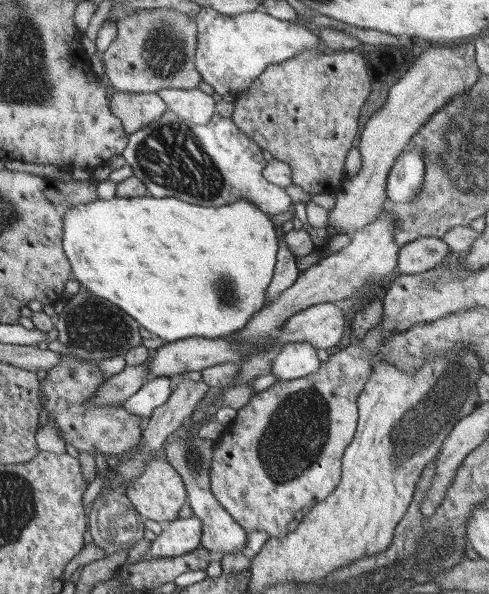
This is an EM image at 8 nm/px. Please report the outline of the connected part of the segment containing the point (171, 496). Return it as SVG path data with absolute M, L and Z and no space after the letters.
M154 458L147 462L144 472L129 484L124 483L124 485L127 486L127 497L144 519L150 518L163 525L176 520L180 508L186 502L187 488L183 476L168 461L161 458Z

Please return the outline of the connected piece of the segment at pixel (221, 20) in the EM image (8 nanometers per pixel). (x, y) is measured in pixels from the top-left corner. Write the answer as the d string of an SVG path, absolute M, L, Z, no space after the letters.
M203 7L195 16L195 21L198 24L195 64L203 78L202 84L203 81L207 82L215 92L226 98L246 91L270 64L295 58L304 49L318 53L327 51L313 31L260 10L226 15L216 9Z

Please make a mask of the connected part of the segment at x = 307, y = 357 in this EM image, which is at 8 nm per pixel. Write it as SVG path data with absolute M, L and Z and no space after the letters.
M309 342L285 344L276 351L273 370L270 373L280 381L300 379L312 374L321 365L316 350L317 348Z

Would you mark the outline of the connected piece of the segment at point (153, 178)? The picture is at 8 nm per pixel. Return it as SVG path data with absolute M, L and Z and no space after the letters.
M167 110L162 118L129 135L128 146L122 155L125 162L132 167L133 175L146 185L153 197L178 197L178 200L188 204L216 208L237 200L248 200L262 209L262 212L269 212L271 215L294 212L293 200L286 188L275 185L264 175L264 166L268 162L264 160L260 147L231 118L222 117L219 113L208 124L196 124Z

